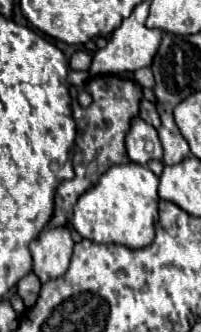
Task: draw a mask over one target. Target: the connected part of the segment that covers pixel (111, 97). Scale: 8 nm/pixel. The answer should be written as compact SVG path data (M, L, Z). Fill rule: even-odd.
M95 76L87 82L85 90L91 94L93 102L87 108L81 108L77 102L77 86L73 86L73 118L77 122L77 140L75 140L75 156L73 156L73 168L75 178L65 180L57 186L55 192L55 210L47 226L63 226L73 216L73 206L79 200L79 196L93 188L103 172L107 172L115 164L127 164L127 152L125 152L125 134L129 130L131 118L139 114L139 100L141 100L141 88L139 84L125 80L121 76Z

